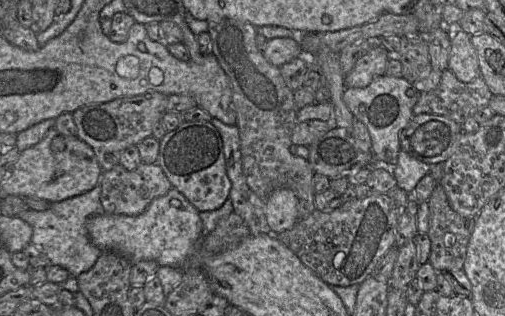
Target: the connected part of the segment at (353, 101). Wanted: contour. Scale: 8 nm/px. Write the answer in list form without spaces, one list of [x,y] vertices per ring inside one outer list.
[[[388,75],[375,78],[365,88],[346,88],[343,101],[355,119],[367,127],[375,161],[397,164],[398,154],[401,150],[400,133],[414,116],[413,107],[419,97],[420,93],[406,79]]]

